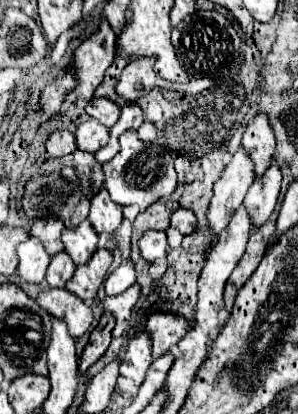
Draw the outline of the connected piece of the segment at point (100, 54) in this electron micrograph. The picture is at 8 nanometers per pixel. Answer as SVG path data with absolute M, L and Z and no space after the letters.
M107 20L99 24L99 30L93 36L89 36L77 46L73 60L77 62L77 90L71 90L71 94L65 96L65 104L61 104L61 110L57 112L59 116L77 100L89 102L95 88L101 84L105 70L113 64L115 34L109 28Z

